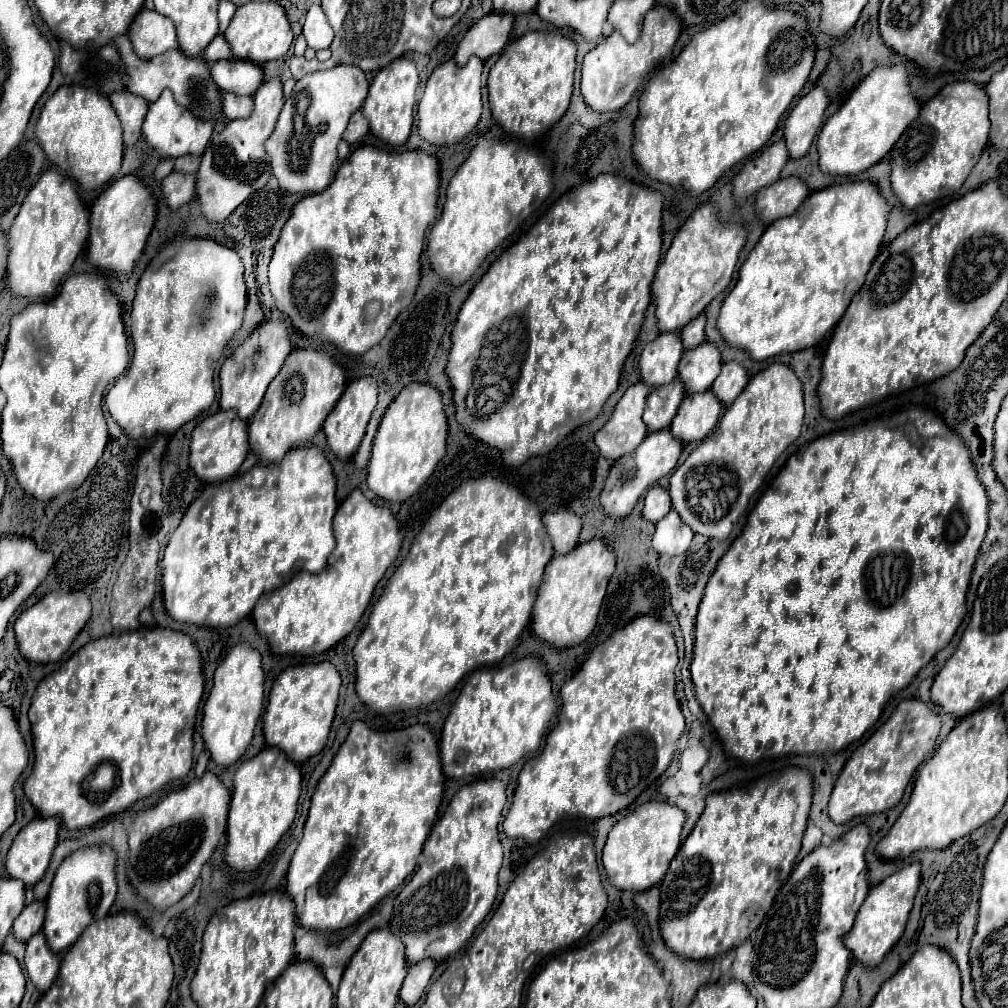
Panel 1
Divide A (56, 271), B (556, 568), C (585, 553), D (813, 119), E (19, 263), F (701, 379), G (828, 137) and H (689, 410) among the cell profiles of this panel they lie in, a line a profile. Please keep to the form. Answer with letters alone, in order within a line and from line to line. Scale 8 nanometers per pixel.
A E
B C
D
F
G
H

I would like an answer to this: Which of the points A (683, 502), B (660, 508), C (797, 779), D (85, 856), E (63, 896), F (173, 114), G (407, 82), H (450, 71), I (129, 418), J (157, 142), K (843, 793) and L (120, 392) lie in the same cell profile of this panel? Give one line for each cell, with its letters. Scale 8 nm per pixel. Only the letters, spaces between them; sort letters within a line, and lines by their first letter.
A
B
C
D E
F J
G
H
I L
K

